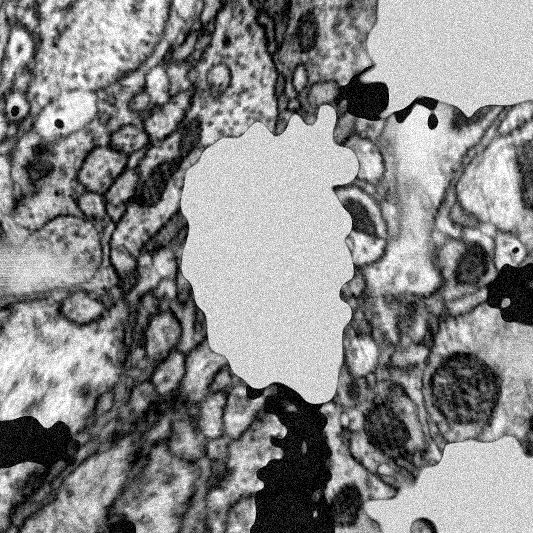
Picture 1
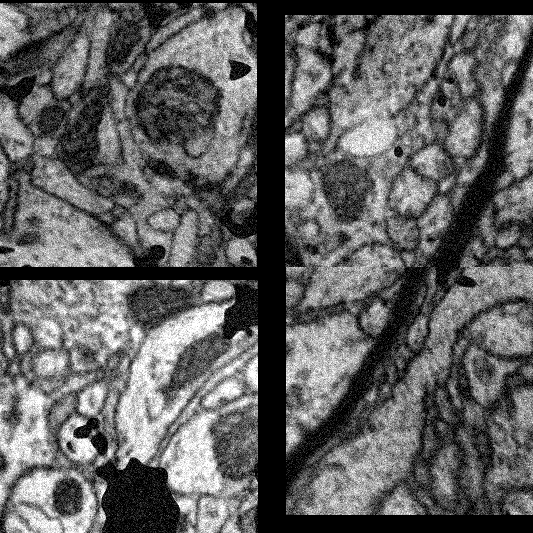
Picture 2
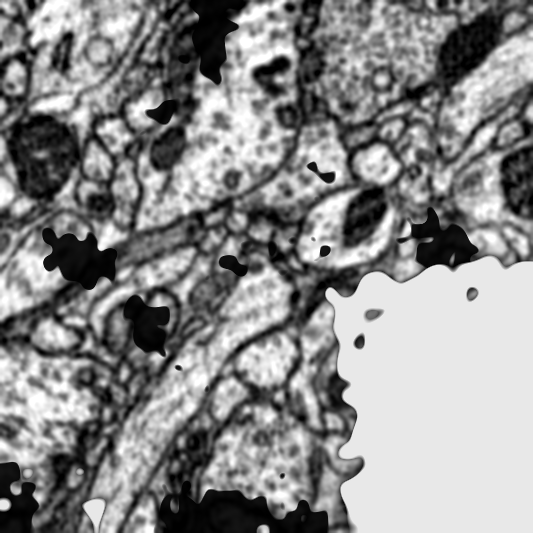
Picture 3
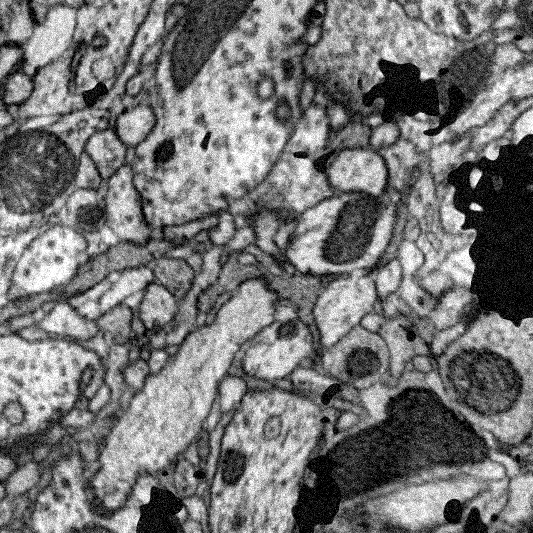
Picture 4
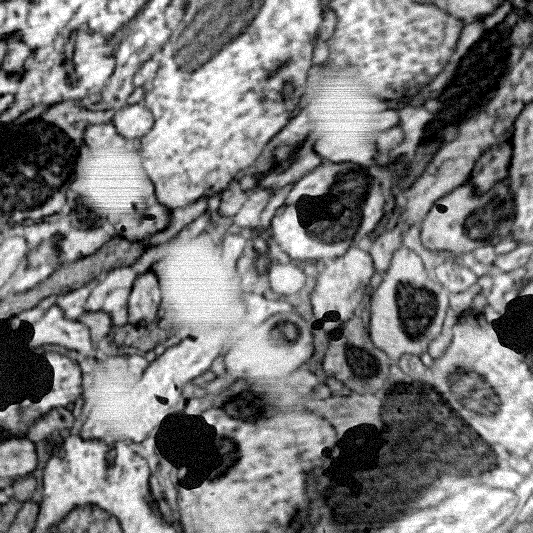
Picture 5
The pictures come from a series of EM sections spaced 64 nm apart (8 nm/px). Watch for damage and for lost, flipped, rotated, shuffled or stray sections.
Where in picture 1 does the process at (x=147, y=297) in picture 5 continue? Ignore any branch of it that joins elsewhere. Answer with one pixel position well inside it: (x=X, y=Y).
(x=165, y=333)

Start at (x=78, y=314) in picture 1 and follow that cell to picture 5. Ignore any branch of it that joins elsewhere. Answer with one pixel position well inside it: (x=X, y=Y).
(x=54, y=329)

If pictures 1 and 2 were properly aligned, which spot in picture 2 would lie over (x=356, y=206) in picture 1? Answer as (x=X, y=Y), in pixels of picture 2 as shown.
(x=70, y=490)

